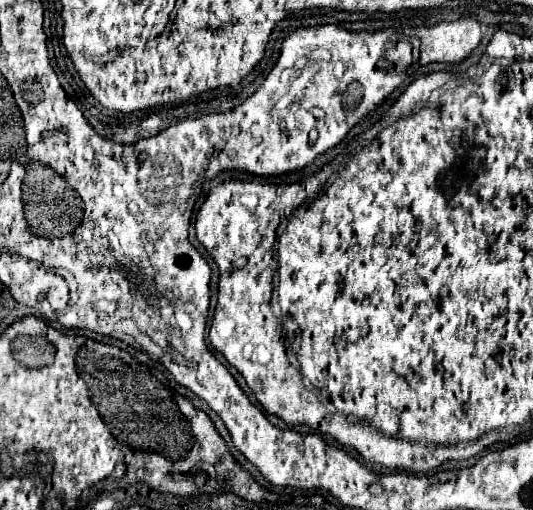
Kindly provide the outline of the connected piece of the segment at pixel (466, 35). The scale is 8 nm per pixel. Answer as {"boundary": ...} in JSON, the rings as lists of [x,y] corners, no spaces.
{"boundary":[[[469,16],[457,22],[443,22],[435,28],[421,28],[421,66],[431,62],[459,64],[471,56],[479,42],[479,22]]]}

